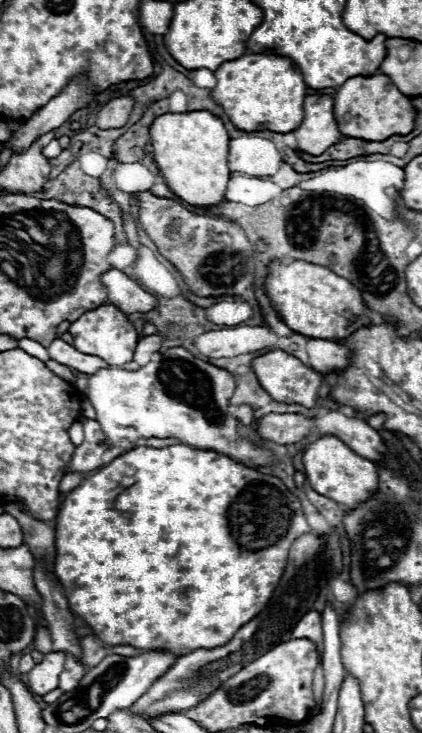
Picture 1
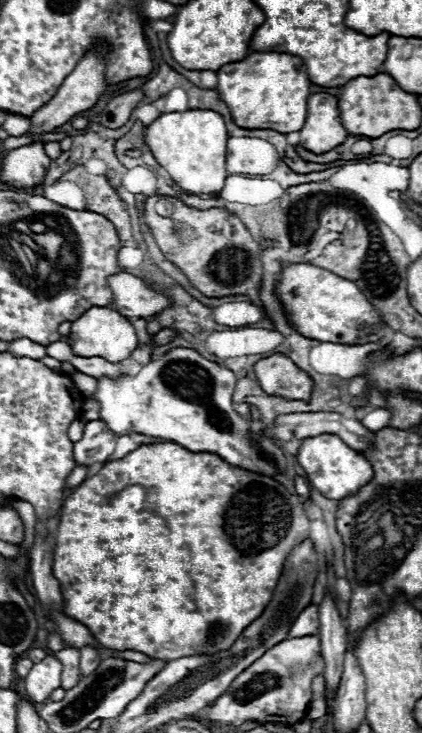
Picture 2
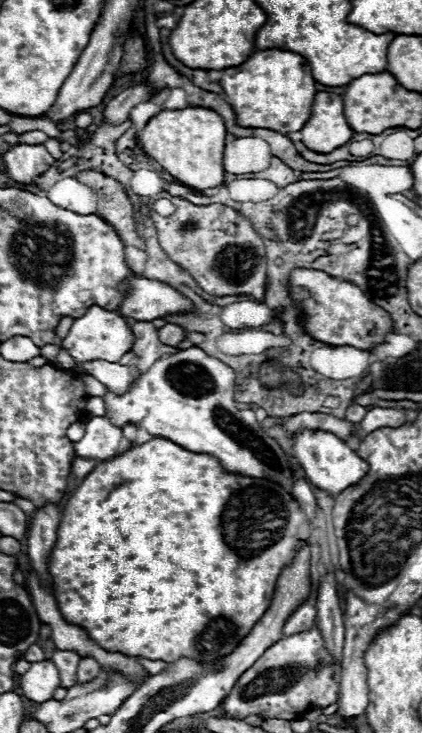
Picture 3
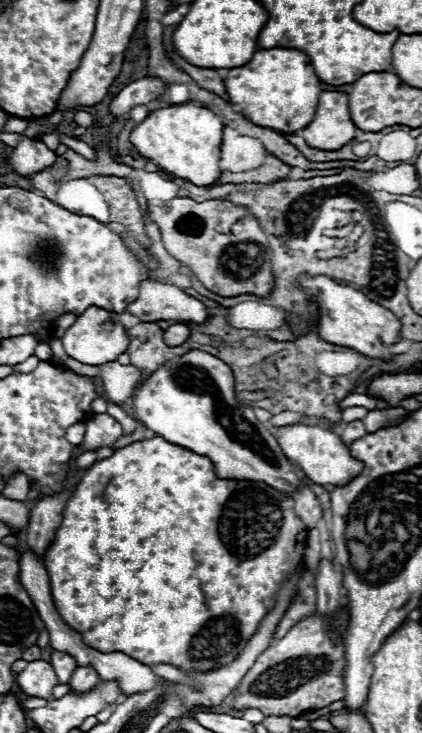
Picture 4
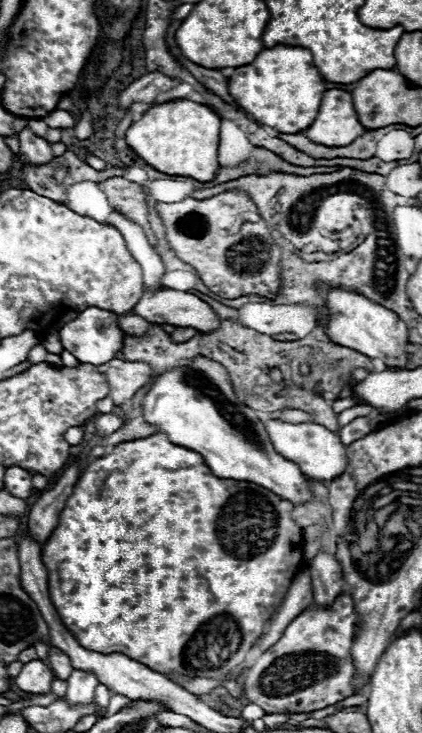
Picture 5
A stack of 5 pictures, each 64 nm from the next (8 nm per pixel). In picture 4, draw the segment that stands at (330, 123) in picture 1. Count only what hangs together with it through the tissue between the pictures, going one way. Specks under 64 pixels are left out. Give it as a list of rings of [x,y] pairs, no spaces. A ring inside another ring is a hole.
[[[320,92],[314,120],[304,130],[298,130],[294,135],[304,138],[306,144],[312,146],[312,148],[318,148],[318,150],[338,150],[344,144],[348,144],[352,138],[356,138],[358,132],[360,130],[350,120],[348,96],[344,92]]]

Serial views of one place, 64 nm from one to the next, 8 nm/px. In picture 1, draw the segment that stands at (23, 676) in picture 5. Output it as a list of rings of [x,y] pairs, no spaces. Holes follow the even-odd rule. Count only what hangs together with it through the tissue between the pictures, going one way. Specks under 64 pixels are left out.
[[[62,652],[44,654],[44,660],[40,664],[36,664],[26,676],[30,692],[36,696],[44,696],[44,694],[56,690],[60,674],[64,670],[64,662],[66,662],[66,656]]]

